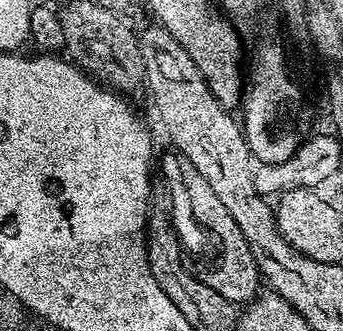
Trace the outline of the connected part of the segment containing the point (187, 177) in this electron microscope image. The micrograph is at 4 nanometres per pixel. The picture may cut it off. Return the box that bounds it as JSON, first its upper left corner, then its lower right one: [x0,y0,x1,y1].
[177,156,263,307]

